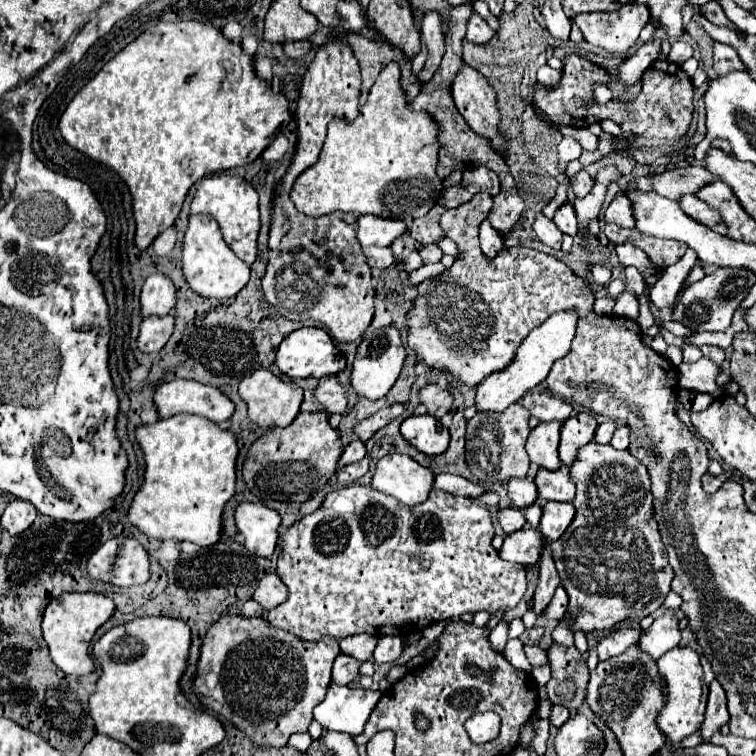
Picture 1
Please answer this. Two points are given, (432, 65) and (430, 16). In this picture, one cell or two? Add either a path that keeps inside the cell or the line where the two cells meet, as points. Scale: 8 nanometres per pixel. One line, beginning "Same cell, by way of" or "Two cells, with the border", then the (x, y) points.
Same cell, by way of (436, 52)

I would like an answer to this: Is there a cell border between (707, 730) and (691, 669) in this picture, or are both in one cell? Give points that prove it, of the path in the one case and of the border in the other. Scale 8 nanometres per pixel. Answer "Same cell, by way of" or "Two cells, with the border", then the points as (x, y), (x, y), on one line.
Two cells, with the border (700, 731), (701, 725), (705, 720), (706, 704), (708, 701), (708, 694), (710, 691), (709, 686)

